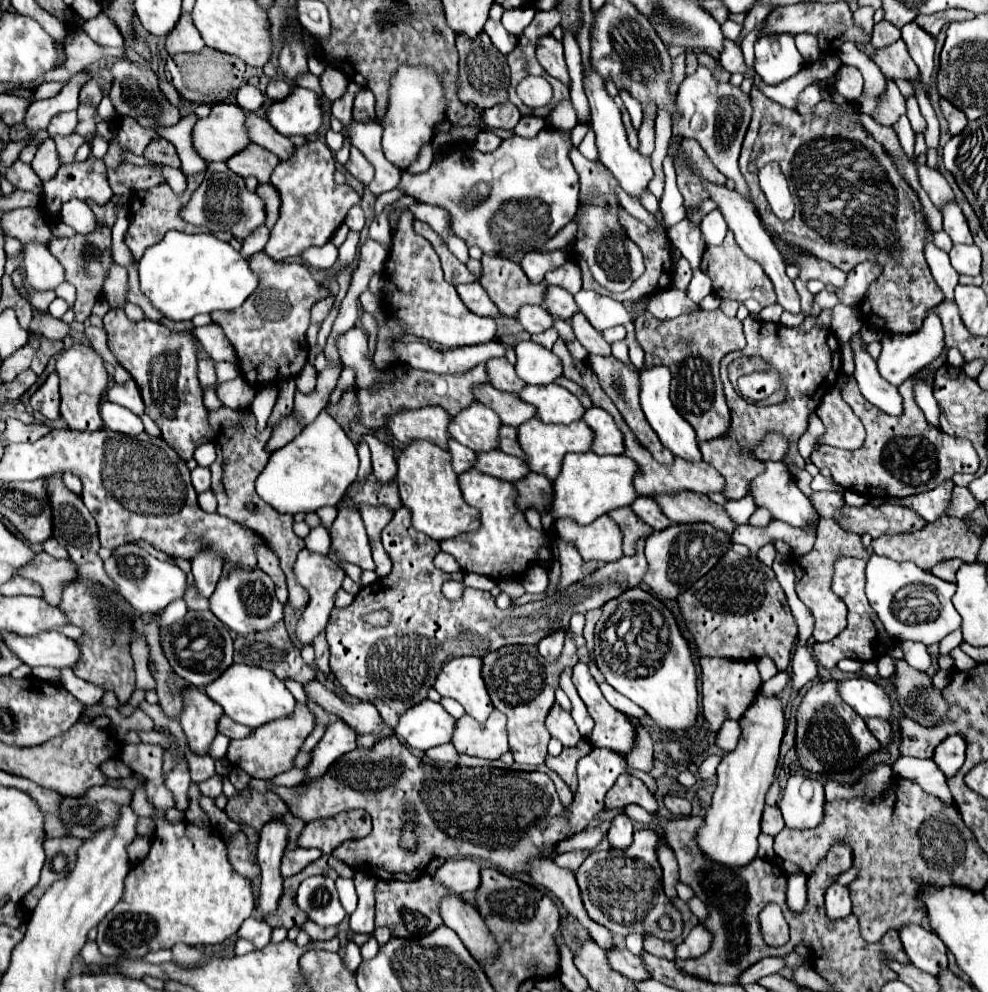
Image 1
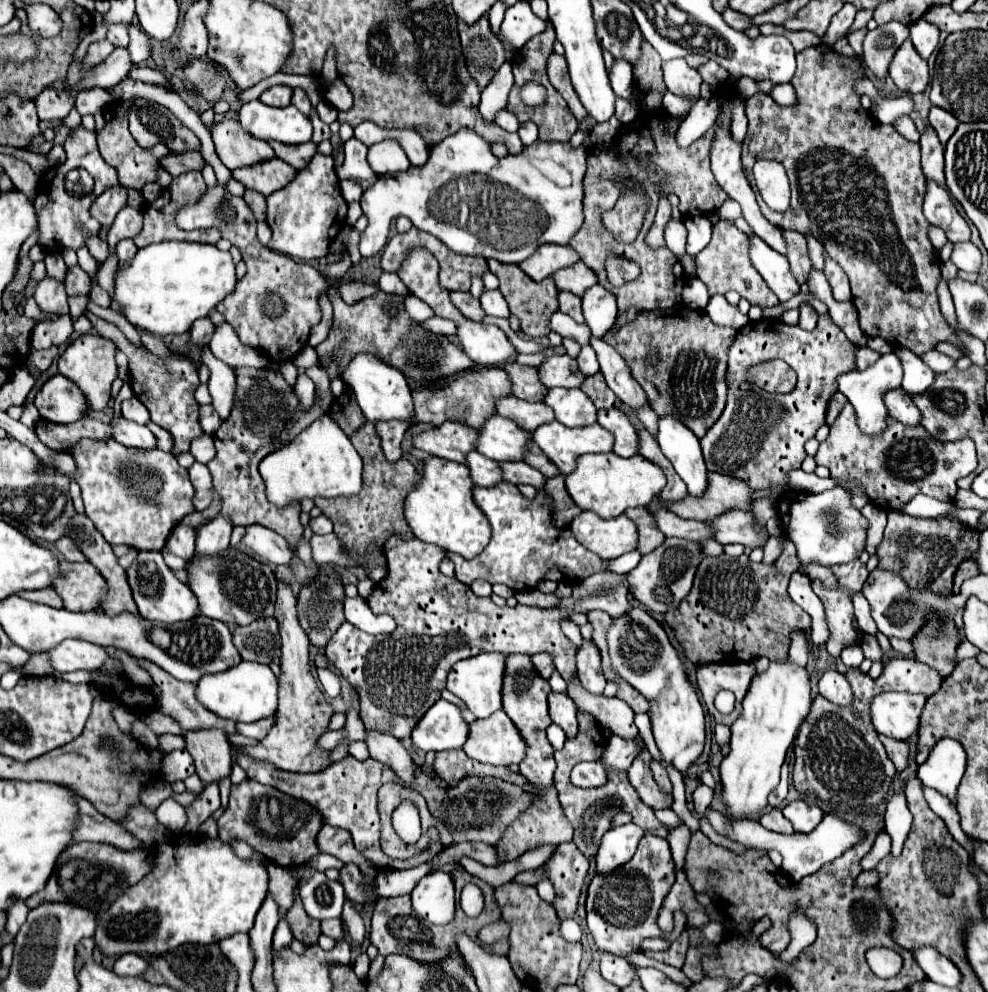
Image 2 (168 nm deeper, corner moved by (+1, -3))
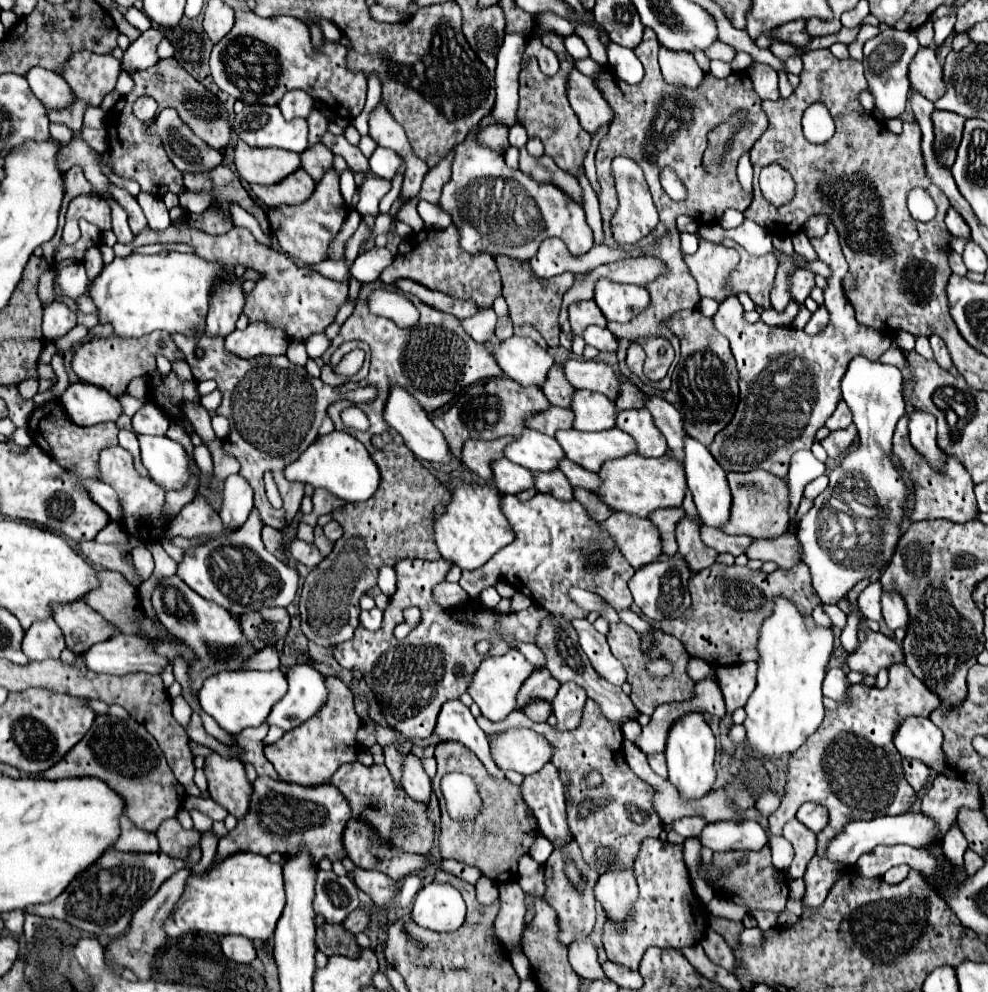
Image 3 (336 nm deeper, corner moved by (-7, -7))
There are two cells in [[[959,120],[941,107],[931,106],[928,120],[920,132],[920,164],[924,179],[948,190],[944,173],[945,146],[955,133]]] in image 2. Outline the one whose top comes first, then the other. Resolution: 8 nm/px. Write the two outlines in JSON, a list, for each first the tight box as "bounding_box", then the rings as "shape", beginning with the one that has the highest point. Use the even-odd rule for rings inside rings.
[{"bounding_box":[927,106,960,146],"shape":[[[937,106],[930,107],[927,121],[931,124],[931,128],[934,129],[935,134],[938,135],[940,143],[944,146],[946,146],[949,138],[955,133],[960,123],[952,113],[944,111],[944,109]]]},{"bounding_box":[920,122,948,190],"shape":[[[925,122],[925,127],[920,132],[920,164],[924,179],[935,182],[936,186],[948,190],[944,173],[945,146],[940,143],[938,135],[935,134],[931,124]]]}]

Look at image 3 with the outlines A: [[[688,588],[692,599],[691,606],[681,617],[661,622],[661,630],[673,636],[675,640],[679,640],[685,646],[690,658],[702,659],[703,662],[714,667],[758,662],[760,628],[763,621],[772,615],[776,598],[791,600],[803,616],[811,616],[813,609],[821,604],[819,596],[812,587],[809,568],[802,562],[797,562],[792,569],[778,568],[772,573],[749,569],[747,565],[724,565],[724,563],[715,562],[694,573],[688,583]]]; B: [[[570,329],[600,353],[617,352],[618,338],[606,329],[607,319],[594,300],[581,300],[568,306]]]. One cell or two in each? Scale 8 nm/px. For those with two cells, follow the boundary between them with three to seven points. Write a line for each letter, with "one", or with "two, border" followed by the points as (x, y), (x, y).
A: one
B: two, border (605, 327), (591, 324), (582, 332), (582, 335)

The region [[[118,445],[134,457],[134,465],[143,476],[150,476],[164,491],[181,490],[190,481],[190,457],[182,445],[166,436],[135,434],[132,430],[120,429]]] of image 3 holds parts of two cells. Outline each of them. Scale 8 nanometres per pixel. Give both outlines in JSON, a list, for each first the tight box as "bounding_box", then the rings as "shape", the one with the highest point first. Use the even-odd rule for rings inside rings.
[{"bounding_box":[118,429,148,476],"shape":[[[120,429],[118,434],[118,445],[124,447],[134,457],[134,465],[140,471],[143,476],[148,476],[148,471],[142,464],[140,459],[140,448],[138,444],[138,434],[135,434],[132,430]]]},{"bounding_box":[138,434,190,491],"shape":[[[138,434],[140,459],[164,491],[181,490],[190,481],[190,457],[182,445],[166,436]]]}]

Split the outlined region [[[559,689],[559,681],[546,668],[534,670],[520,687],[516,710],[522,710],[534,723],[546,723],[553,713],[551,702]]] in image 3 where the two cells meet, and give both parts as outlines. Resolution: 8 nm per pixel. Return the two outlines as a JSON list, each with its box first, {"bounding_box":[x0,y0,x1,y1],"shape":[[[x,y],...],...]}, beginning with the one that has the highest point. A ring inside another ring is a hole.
[{"bounding_box":[516,668,560,710],"shape":[[[546,668],[534,670],[534,674],[527,678],[523,686],[520,687],[517,695],[516,710],[522,710],[527,702],[533,699],[543,699],[552,702],[555,694],[560,689],[560,684]]]},{"bounding_box":[522,699,553,723],"shape":[[[533,699],[522,707],[522,712],[534,723],[546,723],[547,718],[553,713],[551,702],[543,699]]]}]

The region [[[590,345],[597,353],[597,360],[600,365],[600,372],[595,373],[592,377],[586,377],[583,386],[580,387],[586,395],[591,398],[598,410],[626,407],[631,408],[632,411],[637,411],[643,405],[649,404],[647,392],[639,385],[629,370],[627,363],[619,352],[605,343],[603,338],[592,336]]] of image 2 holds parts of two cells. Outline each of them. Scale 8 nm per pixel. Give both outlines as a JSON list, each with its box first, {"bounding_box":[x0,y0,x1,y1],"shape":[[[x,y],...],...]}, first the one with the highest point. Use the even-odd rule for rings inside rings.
[{"bounding_box":[590,336,649,411],"shape":[[[592,336],[590,345],[597,353],[600,373],[604,376],[607,386],[622,401],[623,407],[637,411],[643,405],[649,404],[647,392],[634,379],[627,363],[619,355],[619,352],[605,343],[603,338]]]},{"bounding_box":[580,372,623,410],"shape":[[[600,372],[595,373],[592,377],[586,377],[580,389],[591,398],[598,410],[623,407],[622,401],[607,386]]]}]

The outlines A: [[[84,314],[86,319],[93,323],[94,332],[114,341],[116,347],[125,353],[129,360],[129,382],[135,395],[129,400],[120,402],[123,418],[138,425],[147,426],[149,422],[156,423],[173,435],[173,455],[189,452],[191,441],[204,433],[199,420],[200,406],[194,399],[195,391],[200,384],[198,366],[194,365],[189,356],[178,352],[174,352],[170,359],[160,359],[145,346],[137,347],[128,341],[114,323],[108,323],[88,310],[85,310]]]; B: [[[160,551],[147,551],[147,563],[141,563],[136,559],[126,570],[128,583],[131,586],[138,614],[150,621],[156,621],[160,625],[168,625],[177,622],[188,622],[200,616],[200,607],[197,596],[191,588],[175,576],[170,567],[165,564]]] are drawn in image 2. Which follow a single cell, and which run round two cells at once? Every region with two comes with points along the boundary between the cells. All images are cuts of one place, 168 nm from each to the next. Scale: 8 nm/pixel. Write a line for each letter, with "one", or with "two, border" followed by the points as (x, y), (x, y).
A: two, border (134, 395), (148, 411), (150, 421)
B: one

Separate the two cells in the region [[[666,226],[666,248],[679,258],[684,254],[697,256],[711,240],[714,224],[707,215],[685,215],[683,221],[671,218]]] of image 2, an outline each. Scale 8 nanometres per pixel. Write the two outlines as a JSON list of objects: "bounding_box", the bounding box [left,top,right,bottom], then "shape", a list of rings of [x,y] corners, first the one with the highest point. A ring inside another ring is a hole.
[{"bounding_box":[683,215,714,256],"shape":[[[685,215],[683,222],[688,231],[686,254],[697,256],[711,240],[714,224],[707,215]]]},{"bounding_box":[664,219,688,258],"shape":[[[670,219],[665,227],[664,239],[666,248],[676,255],[677,258],[686,254],[686,239],[688,231],[681,220]]]}]

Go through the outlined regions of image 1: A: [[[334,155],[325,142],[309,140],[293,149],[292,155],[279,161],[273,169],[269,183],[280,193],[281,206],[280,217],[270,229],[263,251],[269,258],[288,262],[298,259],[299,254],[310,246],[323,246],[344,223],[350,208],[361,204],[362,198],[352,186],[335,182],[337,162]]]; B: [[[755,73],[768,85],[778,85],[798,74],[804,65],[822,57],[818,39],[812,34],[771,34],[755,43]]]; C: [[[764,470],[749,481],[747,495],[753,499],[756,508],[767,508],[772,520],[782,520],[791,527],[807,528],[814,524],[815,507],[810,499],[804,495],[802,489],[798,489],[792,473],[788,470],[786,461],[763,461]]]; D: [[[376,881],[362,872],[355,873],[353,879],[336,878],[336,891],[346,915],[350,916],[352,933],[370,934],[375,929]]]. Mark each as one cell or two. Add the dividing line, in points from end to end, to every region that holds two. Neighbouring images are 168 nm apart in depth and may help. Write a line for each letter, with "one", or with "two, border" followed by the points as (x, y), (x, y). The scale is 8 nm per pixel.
A: one
B: two, border (795, 36), (794, 45), (807, 64)
C: one
D: two, border (353, 879), (356, 892), (356, 906), (350, 915)

